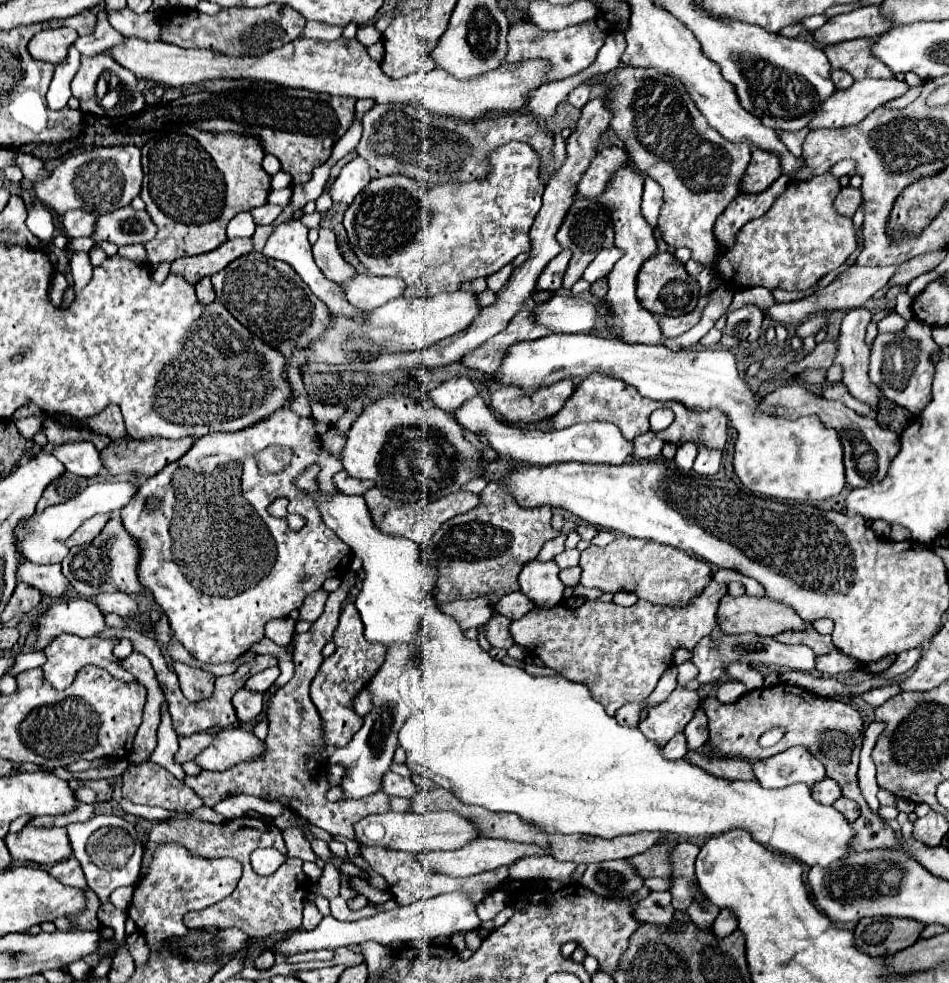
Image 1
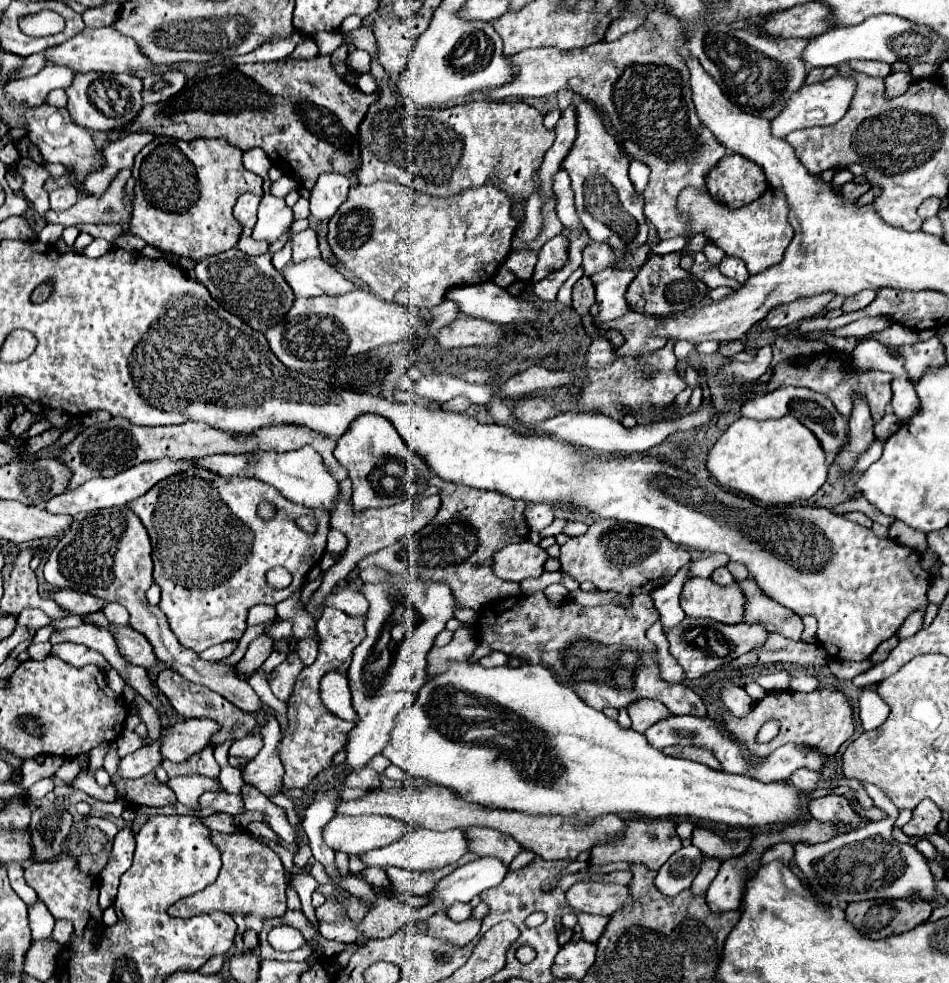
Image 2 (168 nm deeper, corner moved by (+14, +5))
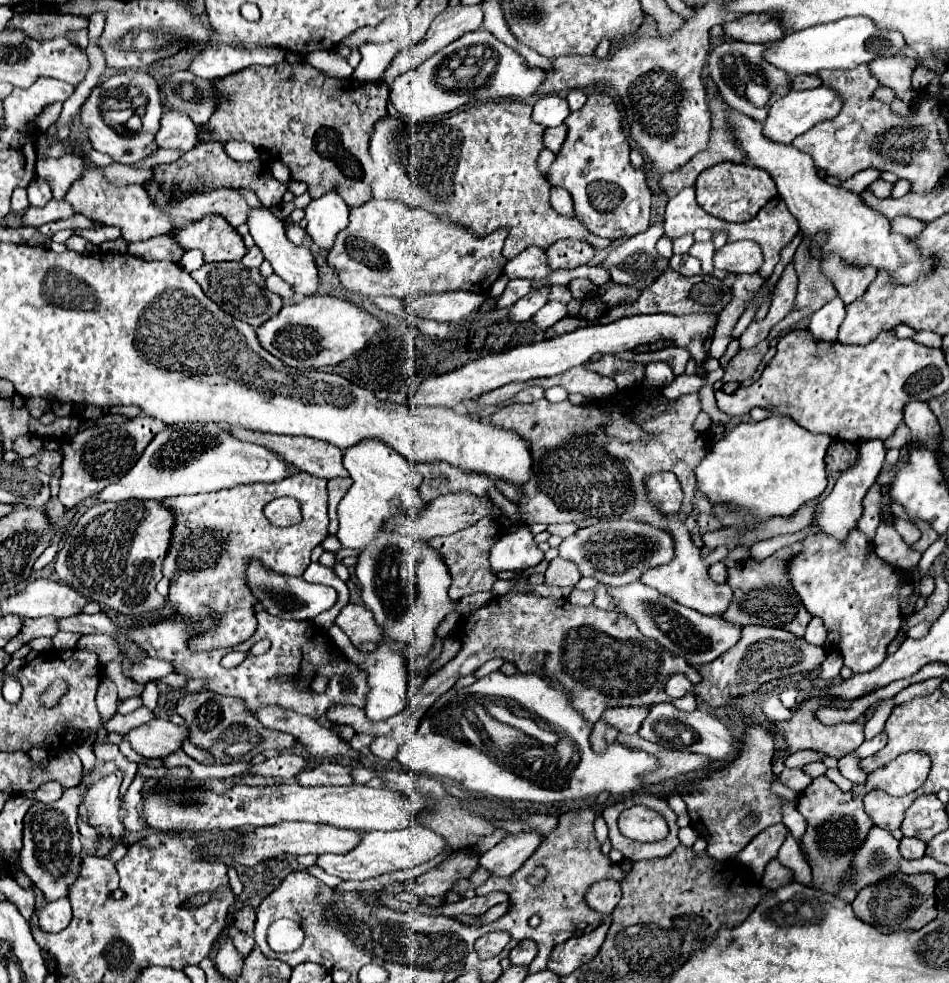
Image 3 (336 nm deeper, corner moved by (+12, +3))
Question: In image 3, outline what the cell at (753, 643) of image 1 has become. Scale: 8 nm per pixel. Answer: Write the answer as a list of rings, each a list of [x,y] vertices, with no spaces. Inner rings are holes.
[[[634,582],[620,588],[608,588],[608,592],[614,598],[614,602],[620,606],[620,610],[638,624],[644,636],[654,638],[666,650],[682,656],[692,668],[716,660],[718,656],[734,648],[734,644],[740,640],[740,632],[742,632],[740,624],[730,624],[720,616],[704,616],[700,612],[694,612],[674,602],[672,598],[658,594],[654,588],[642,582]]]

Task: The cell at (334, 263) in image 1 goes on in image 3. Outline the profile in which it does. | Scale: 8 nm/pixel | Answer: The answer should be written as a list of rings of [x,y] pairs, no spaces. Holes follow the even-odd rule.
[[[290,226],[290,228],[286,228],[288,240],[290,240],[292,244],[296,244],[296,246],[302,246],[302,244],[304,244],[304,234],[306,234],[306,230],[300,228],[300,226]]]

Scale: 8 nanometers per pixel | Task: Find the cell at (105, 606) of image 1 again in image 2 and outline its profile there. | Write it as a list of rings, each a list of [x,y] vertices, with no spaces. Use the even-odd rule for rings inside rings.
[[[58,590],[58,592],[52,592],[50,600],[54,600],[62,610],[66,610],[70,614],[78,614],[78,616],[98,612],[106,604],[104,600],[100,600],[96,596],[82,594],[82,592],[76,592],[76,590]]]

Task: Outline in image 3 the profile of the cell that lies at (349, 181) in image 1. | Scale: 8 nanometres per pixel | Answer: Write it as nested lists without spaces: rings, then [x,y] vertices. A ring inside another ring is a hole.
[[[330,190],[306,206],[306,232],[324,250],[330,250],[336,234],[348,226],[348,206],[336,194]]]

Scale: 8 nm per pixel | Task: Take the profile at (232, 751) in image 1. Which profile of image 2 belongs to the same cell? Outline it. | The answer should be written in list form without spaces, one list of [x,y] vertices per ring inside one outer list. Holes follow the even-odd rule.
[[[208,718],[200,720],[178,720],[176,724],[168,726],[162,734],[160,752],[164,758],[172,762],[188,760],[192,754],[200,752],[208,746],[208,738],[218,730],[216,722]]]

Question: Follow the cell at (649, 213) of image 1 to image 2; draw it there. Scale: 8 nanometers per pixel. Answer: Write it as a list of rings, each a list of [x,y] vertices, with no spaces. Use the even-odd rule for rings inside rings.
[[[638,160],[630,162],[630,180],[632,180],[632,184],[636,186],[638,192],[642,192],[644,186],[648,184],[648,174],[650,174],[650,170],[648,170],[646,164],[642,164]]]

